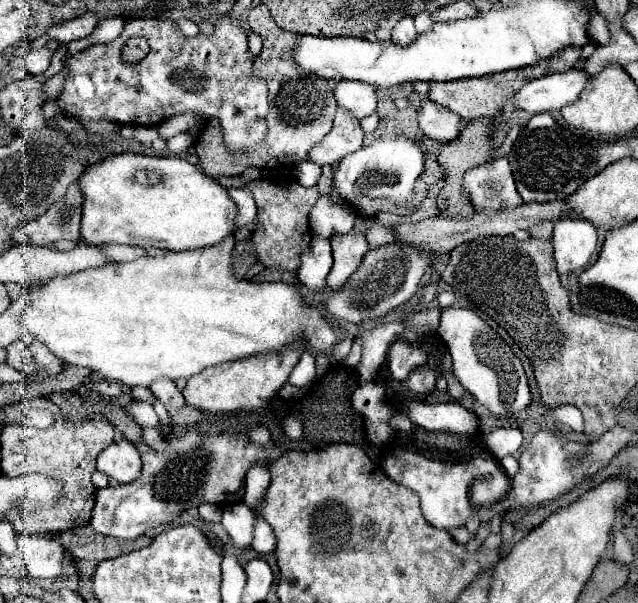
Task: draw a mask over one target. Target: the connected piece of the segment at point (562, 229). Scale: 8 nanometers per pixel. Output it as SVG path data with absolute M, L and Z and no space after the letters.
M566 217L554 223L552 243L558 273L570 273L588 265L596 251L596 229L586 219Z

